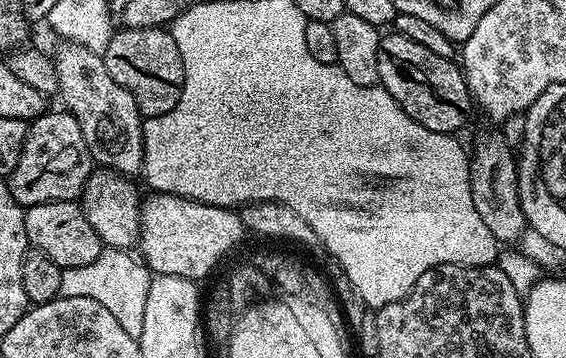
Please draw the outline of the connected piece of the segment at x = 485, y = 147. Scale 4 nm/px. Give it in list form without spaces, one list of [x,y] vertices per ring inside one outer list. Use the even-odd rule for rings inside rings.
[[[495,129],[485,135],[471,151],[469,164],[469,180],[471,181],[471,197],[475,201],[475,209],[483,225],[491,229],[498,244],[513,245],[520,240],[526,229],[525,214],[519,201],[519,185],[517,184],[517,160],[514,148],[509,147],[502,132]]]

